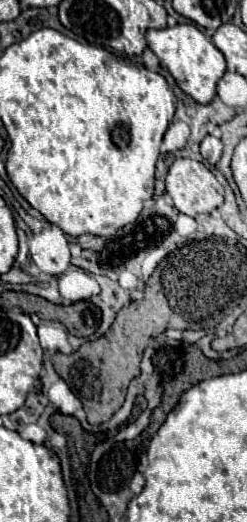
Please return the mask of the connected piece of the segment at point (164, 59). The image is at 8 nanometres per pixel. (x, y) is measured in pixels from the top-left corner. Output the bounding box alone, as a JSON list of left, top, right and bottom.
[147,23,225,105]

